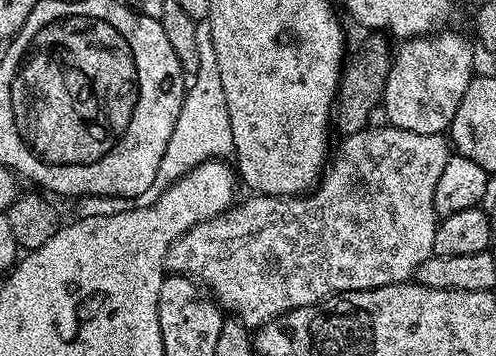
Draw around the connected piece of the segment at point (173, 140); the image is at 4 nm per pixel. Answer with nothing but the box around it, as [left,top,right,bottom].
[153,26,234,193]

